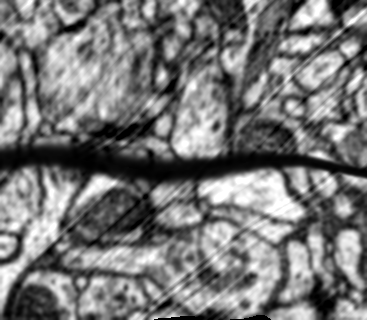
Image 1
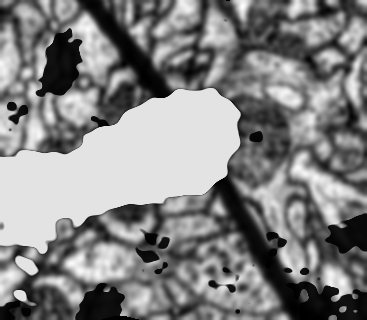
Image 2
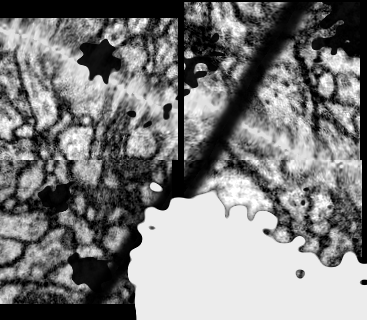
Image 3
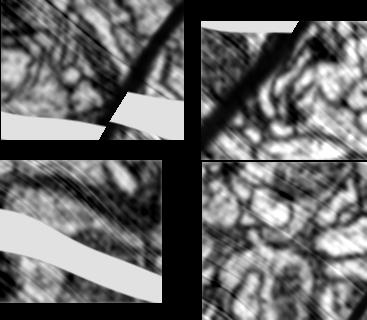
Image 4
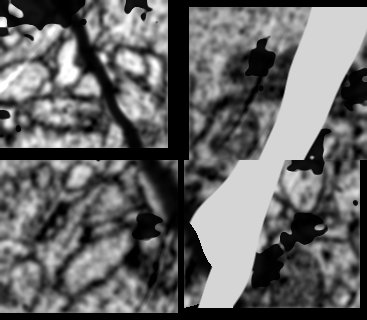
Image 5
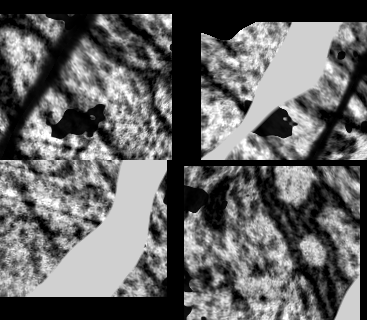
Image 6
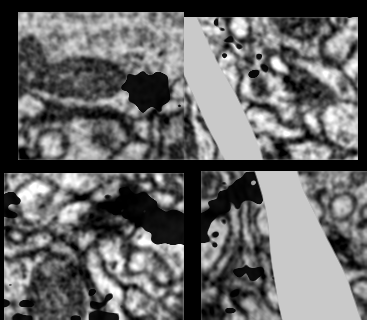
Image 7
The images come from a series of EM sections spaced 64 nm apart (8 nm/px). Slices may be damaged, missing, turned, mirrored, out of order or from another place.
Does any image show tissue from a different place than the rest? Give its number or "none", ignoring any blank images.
6

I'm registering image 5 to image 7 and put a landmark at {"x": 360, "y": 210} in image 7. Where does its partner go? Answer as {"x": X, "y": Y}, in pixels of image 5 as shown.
{"x": 23, "y": 182}

